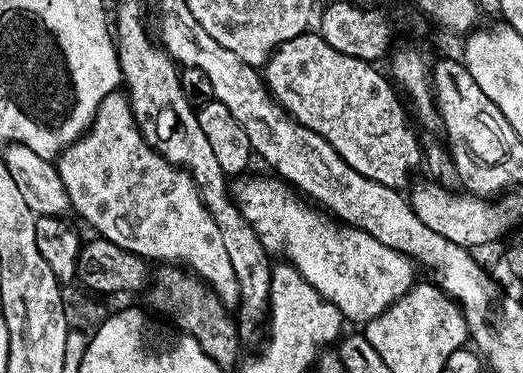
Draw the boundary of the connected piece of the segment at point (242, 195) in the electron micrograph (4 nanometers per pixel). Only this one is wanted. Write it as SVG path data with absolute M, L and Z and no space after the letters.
M241 175L231 185L230 195L236 207L260 237L265 252L277 252L296 268L322 299L329 300L340 311L345 321L353 320L357 326L363 326L412 289L417 269L411 258L390 250L390 246L382 246L378 238L370 238L361 228L341 227L335 219L319 211L311 212L285 181L271 175L252 175Z

